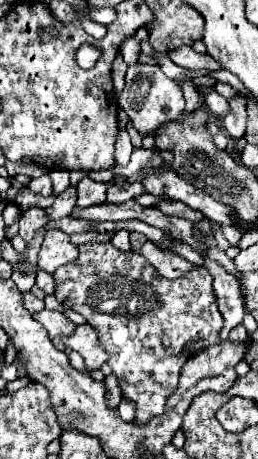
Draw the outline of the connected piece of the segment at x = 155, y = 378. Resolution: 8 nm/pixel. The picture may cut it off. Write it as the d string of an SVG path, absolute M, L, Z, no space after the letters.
M87 243L79 245L79 257L73 263L59 267L53 273L53 279L57 301L61 301L63 307L81 313L97 331L103 349L109 353L107 363L119 379L123 395L137 403L135 419L139 423L147 423L151 417L163 413L165 399L177 389L181 367L189 355L219 343L223 315L215 305L213 277L205 267L199 267L179 279L165 279L149 261L133 251L119 251L111 243Z

